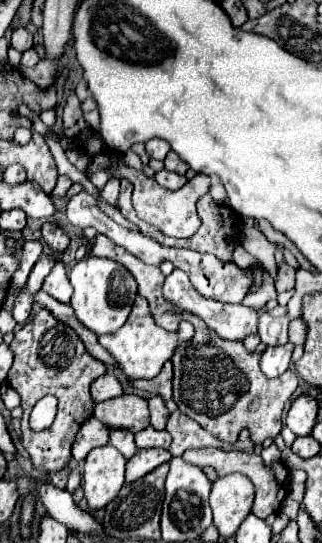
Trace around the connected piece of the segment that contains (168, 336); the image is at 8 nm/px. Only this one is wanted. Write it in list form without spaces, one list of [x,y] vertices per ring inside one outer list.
[[[137,297],[127,323],[111,335],[101,335],[99,343],[117,359],[117,363],[121,365],[121,371],[127,377],[151,379],[161,371],[163,363],[171,359],[175,345],[179,345],[179,341],[189,341],[191,337],[193,337],[193,325],[188,321],[180,322],[177,333],[169,333],[169,331],[161,329],[159,325],[155,325],[155,321],[147,309],[147,301],[143,301],[143,297]]]

